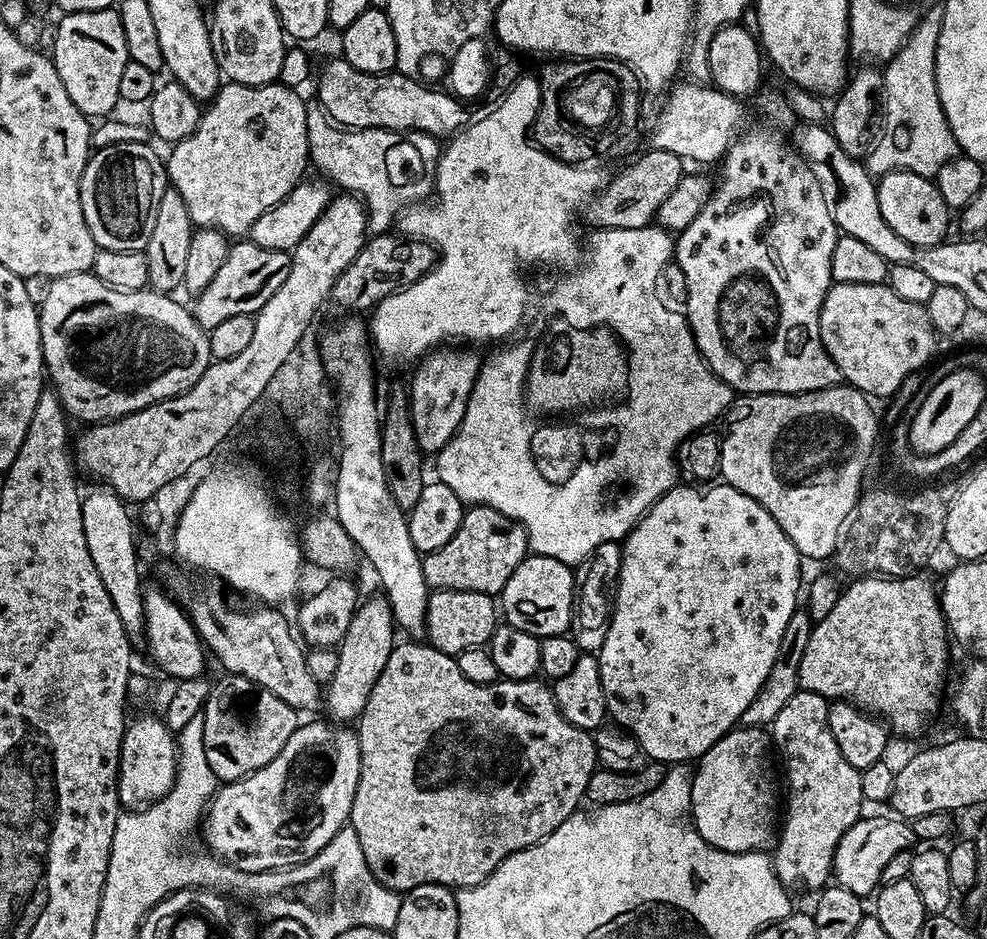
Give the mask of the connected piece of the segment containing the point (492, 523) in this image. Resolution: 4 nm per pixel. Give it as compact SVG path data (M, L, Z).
M478 504L465 511L458 530L450 542L446 542L446 546L423 557L424 577L432 590L445 588L498 594L529 552L528 535L517 520Z

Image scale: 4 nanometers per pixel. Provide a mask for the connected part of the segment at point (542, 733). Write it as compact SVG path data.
M400 642L393 647L390 658L386 658L386 666L382 669L382 674L378 674L378 682L374 682L374 690L370 690L370 698L366 698L366 706L358 718L362 770L358 774L358 790L354 790L350 826L354 834L358 834L358 846L362 846L366 866L379 884L391 888L393 892L403 894L423 884L445 884L453 890L473 888L490 878L494 869L503 860L510 858L510 854L542 842L542 838L558 830L558 826L562 826L562 822L566 822L566 818L573 816L581 807L585 799L586 782L590 782L590 774L594 774L598 767L594 736L562 718L554 702L551 687L543 679L498 678L493 684L475 684L470 682L470 678L463 676L462 670L458 670L455 656L448 656L427 642L408 643L412 644Z

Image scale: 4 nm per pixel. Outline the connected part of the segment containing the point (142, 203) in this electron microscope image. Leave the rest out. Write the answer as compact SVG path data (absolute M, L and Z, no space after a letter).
M138 141L122 142L97 148L88 157L88 165L80 179L80 197L82 198L82 214L86 218L86 226L94 238L97 249L134 250L143 252L150 242L150 233L154 231L154 218L158 218L158 202L162 199L164 189L170 181L163 159L156 157L151 143Z

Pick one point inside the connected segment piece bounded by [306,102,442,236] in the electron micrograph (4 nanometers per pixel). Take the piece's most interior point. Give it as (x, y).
(390, 171)

